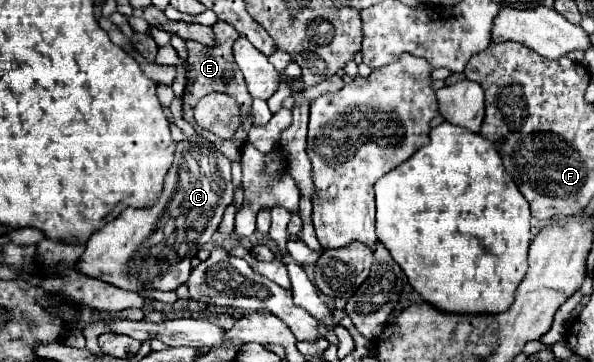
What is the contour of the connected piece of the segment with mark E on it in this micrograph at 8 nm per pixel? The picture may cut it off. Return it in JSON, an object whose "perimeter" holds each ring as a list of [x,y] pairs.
{"perimeter":[[[221,20],[213,24],[213,32],[215,32],[215,46],[205,46],[195,40],[185,40],[185,46],[187,46],[187,60],[185,62],[189,64],[189,70],[187,70],[187,84],[185,84],[185,92],[183,92],[183,118],[187,122],[193,120],[195,102],[209,92],[225,92],[225,94],[233,96],[239,102],[243,118],[251,110],[253,98],[245,86],[243,74],[233,58],[233,42],[239,38],[239,34],[231,24],[221,22]]]}

